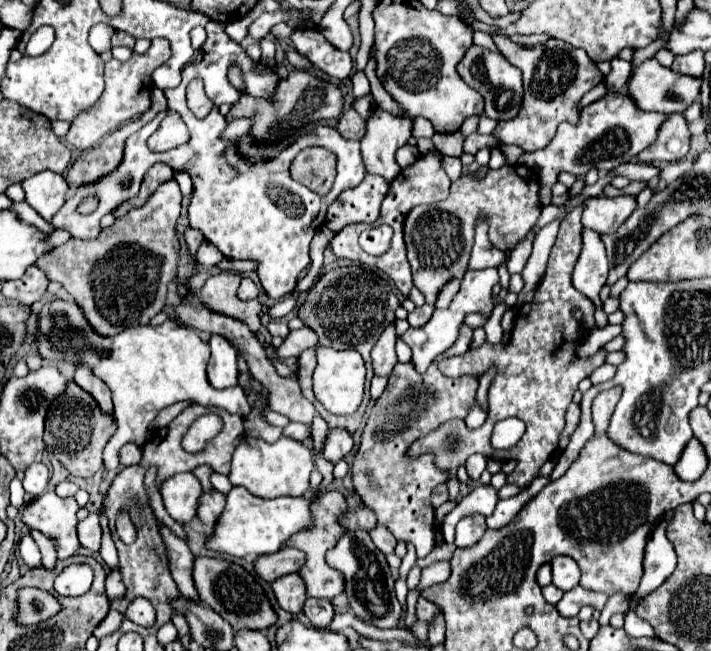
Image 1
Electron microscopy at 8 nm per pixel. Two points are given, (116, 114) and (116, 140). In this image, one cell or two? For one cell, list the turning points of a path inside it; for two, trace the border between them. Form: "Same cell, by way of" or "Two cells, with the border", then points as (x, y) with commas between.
Two cells, with the border (90, 149), (99, 144), (103, 137), (107, 137), (109, 133), (116, 131), (123, 123), (129, 123), (129, 121), (135, 120), (144, 113)

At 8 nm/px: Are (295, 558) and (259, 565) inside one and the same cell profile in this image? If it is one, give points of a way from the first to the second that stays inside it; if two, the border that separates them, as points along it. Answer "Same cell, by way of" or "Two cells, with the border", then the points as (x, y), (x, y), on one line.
Same cell, by way of (277, 557)

